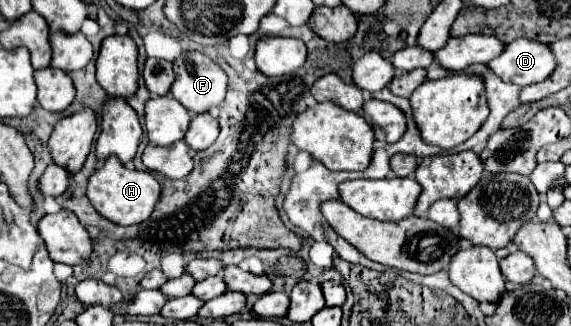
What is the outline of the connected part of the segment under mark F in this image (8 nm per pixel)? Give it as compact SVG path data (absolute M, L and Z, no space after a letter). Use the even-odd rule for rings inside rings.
M200 51L182 53L174 61L174 73L176 73L176 79L174 79L170 91L172 91L174 99L180 101L186 109L190 109L194 113L206 113L206 111L210 111L210 107L218 107L224 101L226 73L208 55L204 55Z

